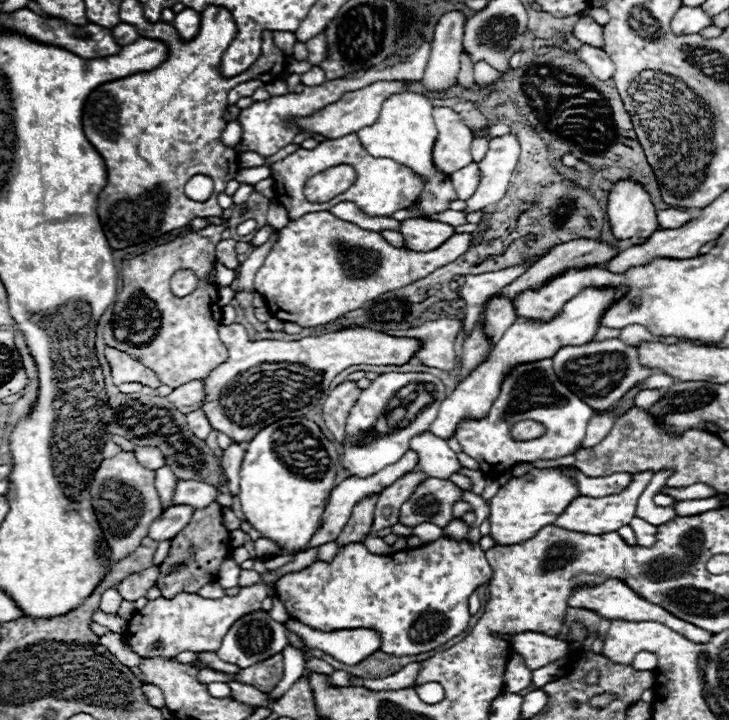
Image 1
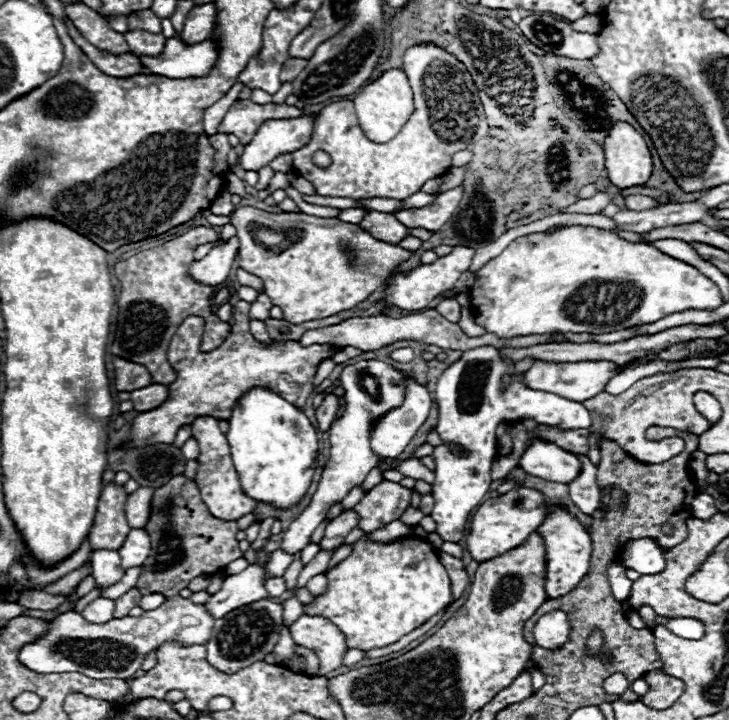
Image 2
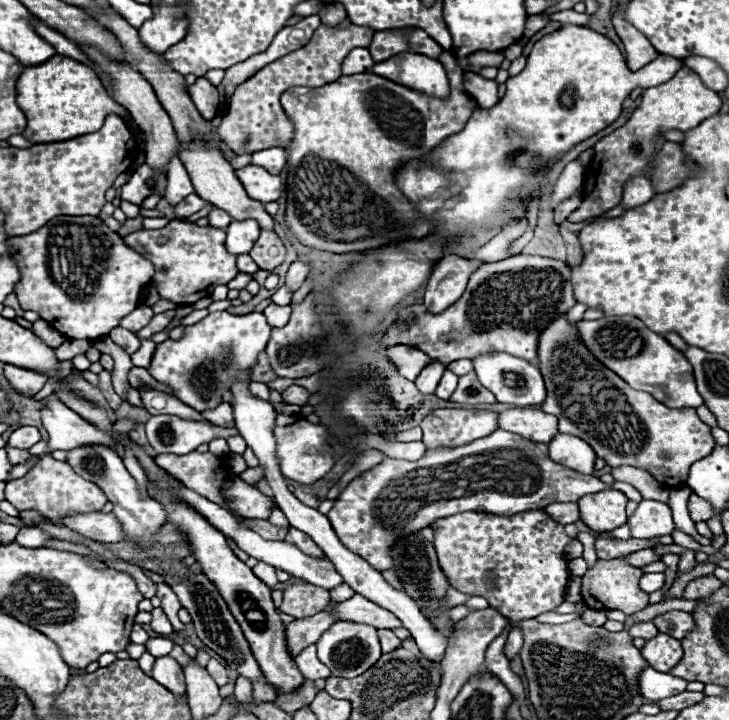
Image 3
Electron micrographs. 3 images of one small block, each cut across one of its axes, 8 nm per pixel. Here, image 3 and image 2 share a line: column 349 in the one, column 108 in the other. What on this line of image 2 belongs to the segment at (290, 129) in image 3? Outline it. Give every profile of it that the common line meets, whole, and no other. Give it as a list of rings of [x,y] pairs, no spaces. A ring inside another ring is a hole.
[[[76,2],[74,6],[64,6],[64,10],[66,16],[72,20],[72,24],[76,26],[76,30],[98,50],[106,50],[110,54],[130,52],[124,36],[120,32],[114,32],[108,26],[108,22],[86,4]]]

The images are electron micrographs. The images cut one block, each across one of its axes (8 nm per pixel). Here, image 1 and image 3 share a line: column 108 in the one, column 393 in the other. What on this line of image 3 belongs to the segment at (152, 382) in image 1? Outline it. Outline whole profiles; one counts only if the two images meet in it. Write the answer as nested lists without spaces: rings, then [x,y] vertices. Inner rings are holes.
[[[392,346],[384,352],[384,356],[394,362],[394,366],[398,368],[398,374],[410,382],[414,382],[420,374],[420,370],[432,362],[430,356],[426,356],[424,352],[412,348],[412,346]]]

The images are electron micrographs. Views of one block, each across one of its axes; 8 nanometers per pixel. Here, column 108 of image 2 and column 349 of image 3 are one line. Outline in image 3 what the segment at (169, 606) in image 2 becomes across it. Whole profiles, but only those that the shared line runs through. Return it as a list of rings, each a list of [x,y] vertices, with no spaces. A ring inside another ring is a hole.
[[[340,620],[322,634],[322,638],[316,642],[316,646],[318,646],[320,662],[324,662],[332,670],[332,676],[338,676],[338,678],[356,678],[356,676],[364,674],[370,666],[374,666],[374,662],[378,662],[378,658],[380,658],[378,630],[370,624]]]

